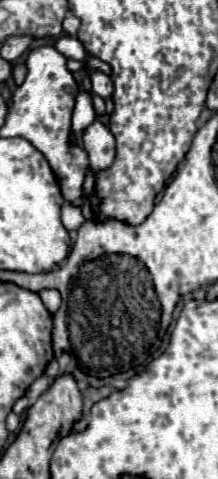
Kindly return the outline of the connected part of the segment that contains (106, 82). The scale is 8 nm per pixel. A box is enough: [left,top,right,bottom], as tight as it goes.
[88,70,112,98]

